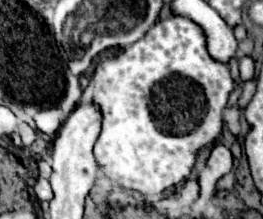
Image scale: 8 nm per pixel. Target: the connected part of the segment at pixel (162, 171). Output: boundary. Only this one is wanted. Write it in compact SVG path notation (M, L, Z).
M166 18L156 22L122 54L96 66L92 98L104 116L102 132L94 144L100 172L106 178L116 180L122 188L142 194L162 194L178 186L194 170L200 150L220 136L222 110L232 88L230 70L210 58L200 26L188 18Z

